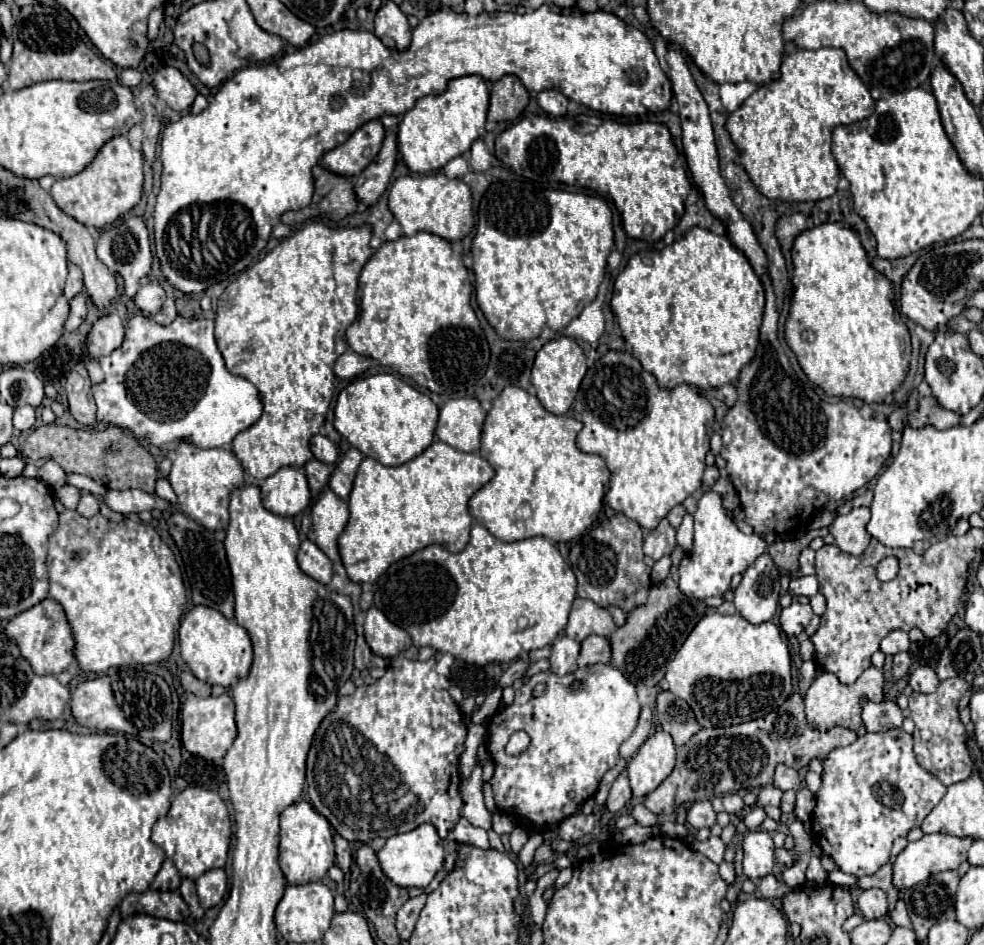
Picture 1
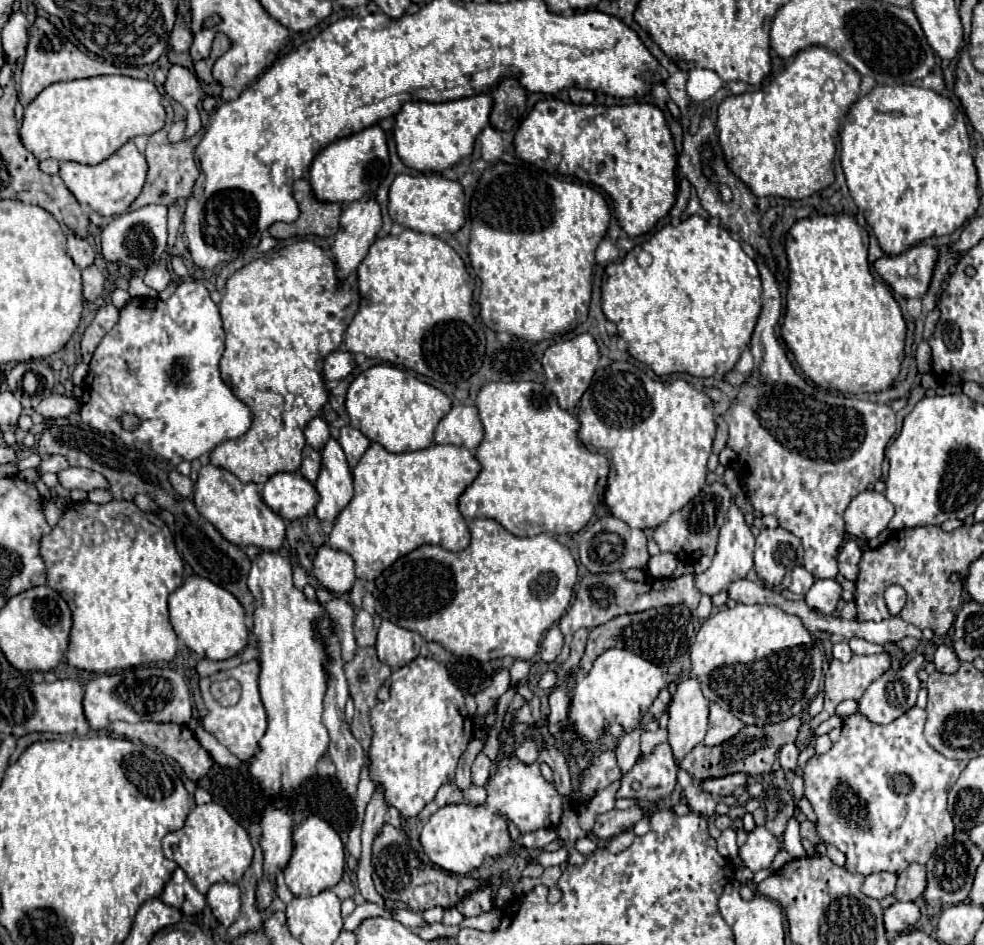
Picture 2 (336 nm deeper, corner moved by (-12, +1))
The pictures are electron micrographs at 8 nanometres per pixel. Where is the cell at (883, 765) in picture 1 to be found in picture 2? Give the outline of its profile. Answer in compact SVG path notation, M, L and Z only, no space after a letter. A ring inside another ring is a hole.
M917 706L891 724L873 724L859 714L853 714L843 722L839 742L833 744L827 754L813 756L805 766L805 798L817 814L815 828L823 842L833 844L847 856L845 868L851 872L859 872L863 876L879 872L901 874L901 870L913 862L925 864L937 844L955 830L947 812L947 794L963 772L965 762L949 760L927 744L923 736L925 718L927 712Z

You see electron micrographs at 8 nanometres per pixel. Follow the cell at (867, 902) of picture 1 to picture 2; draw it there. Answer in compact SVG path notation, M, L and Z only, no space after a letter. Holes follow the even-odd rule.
M889 872L871 874L871 876L865 878L861 892L863 892L865 896L869 896L869 898L883 900L885 896L893 894L893 890L895 890L895 880L897 880L897 876L895 876L895 874L889 874Z

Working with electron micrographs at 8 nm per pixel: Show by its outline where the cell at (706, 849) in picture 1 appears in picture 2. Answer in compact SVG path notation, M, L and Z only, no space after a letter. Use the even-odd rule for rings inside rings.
M727 828L721 832L721 836L717 838L717 852L727 860L737 858L737 844L735 844L735 830L733 828Z

